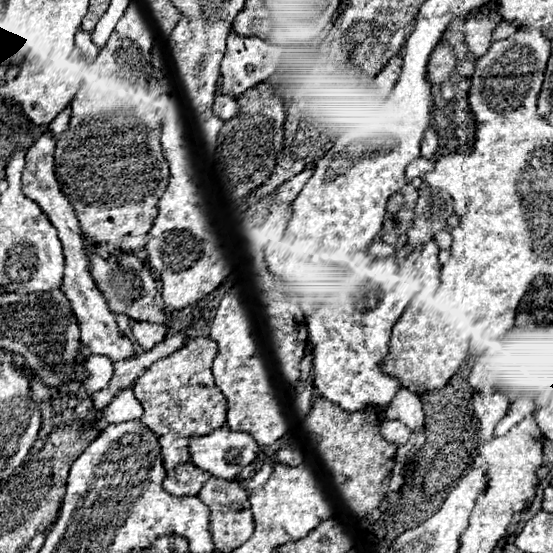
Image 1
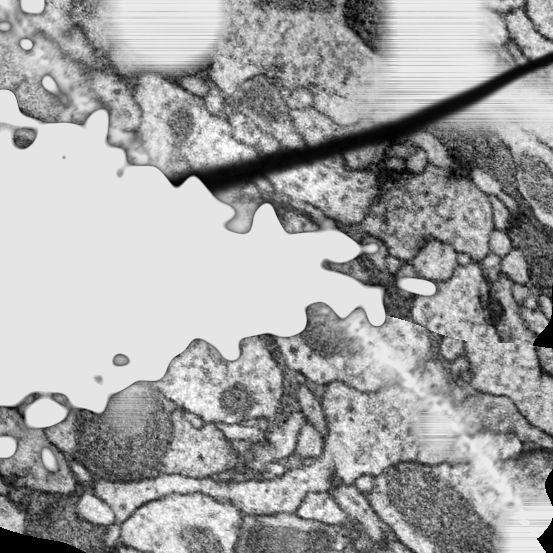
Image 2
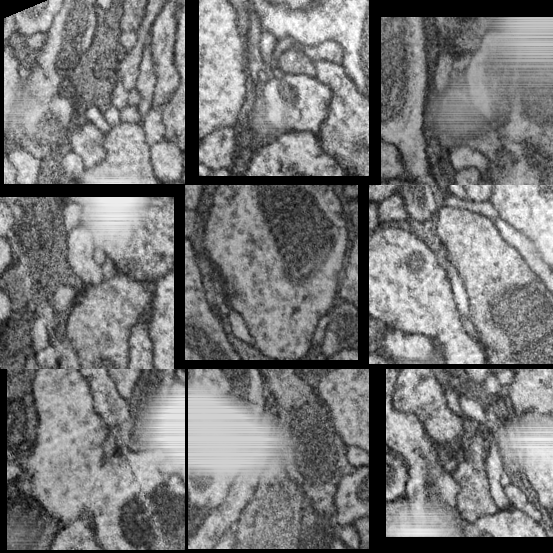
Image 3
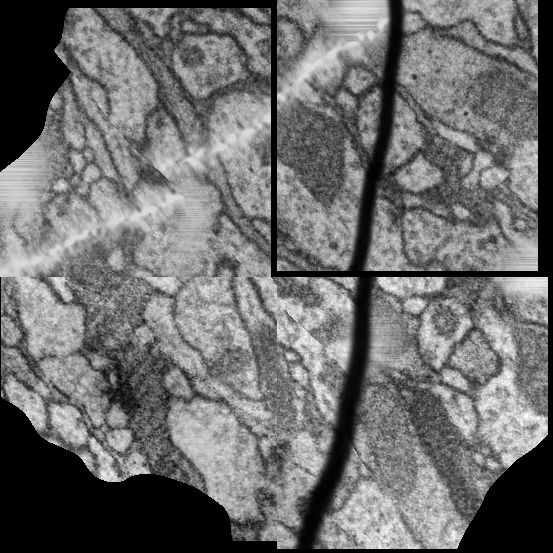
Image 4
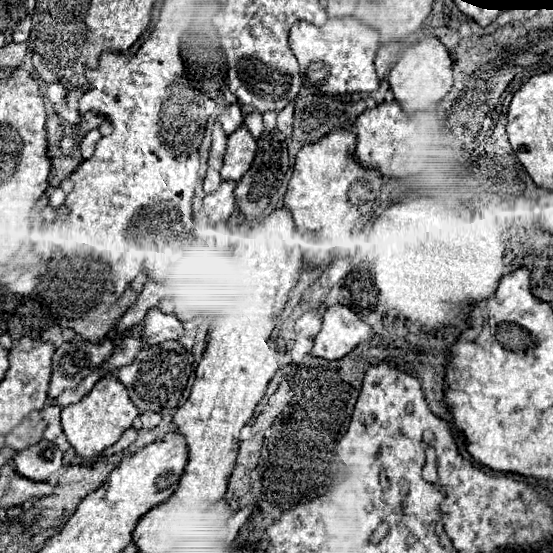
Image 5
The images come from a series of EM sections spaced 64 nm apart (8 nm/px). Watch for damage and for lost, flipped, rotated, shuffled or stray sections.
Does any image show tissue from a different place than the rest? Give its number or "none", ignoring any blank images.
5

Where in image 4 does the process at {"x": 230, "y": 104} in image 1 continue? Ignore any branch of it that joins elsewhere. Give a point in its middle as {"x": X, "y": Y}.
{"x": 412, "y": 305}

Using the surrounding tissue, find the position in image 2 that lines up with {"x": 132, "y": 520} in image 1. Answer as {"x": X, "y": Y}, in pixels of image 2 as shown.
{"x": 474, "y": 504}

